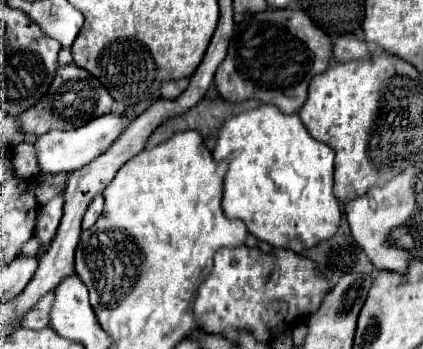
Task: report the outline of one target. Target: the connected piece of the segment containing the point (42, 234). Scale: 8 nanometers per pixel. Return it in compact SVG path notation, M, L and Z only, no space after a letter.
M55 196L51 198L37 216L37 228L35 228L35 236L39 238L39 242L43 246L47 246L53 236L57 234L57 226L61 222L61 214L63 214L63 196Z

